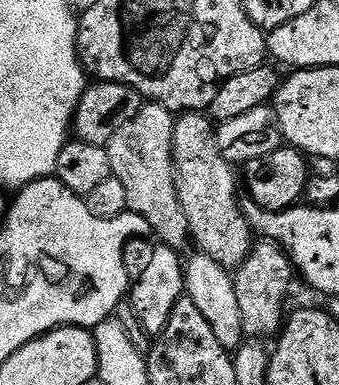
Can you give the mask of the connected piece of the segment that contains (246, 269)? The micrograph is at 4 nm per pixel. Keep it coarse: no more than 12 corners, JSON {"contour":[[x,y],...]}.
{"contour":[[255,244],[233,274],[247,338],[273,338],[296,270],[281,245]]}

